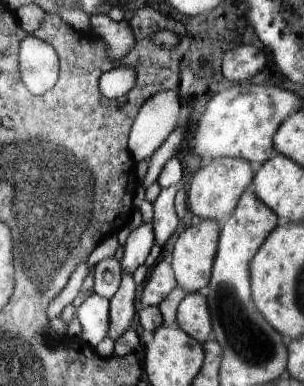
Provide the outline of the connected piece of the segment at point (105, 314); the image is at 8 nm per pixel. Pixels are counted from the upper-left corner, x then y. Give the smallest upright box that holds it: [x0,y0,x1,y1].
[76,292,110,347]

